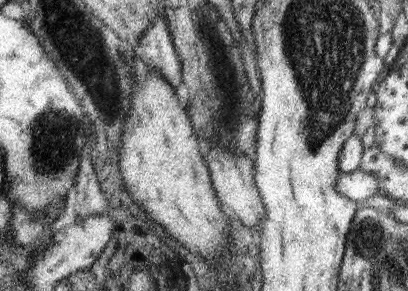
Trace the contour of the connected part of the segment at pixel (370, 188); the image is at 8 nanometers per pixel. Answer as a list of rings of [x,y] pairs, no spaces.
[[[361,169],[351,173],[340,172],[335,187],[339,193],[356,202],[363,202],[382,193],[377,177]]]

